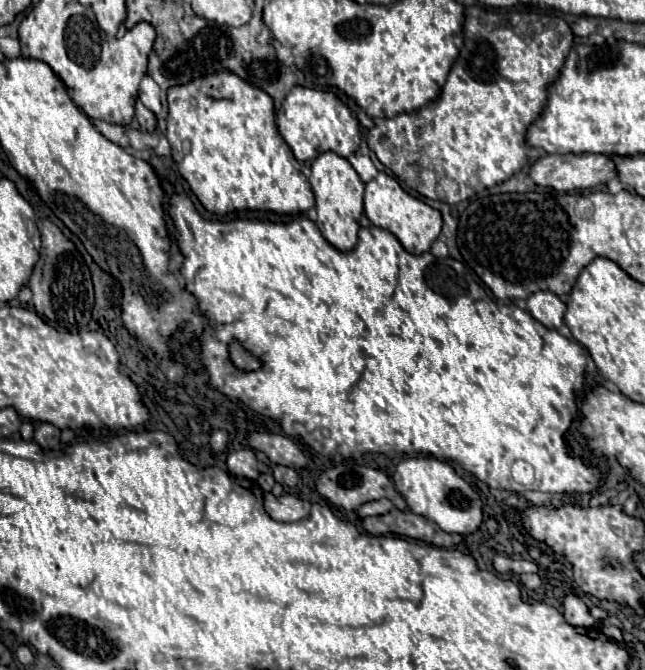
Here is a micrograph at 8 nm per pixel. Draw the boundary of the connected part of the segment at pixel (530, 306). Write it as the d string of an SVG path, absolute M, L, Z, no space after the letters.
M537 291L527 299L527 311L545 327L561 327L565 315L565 303L551 291Z

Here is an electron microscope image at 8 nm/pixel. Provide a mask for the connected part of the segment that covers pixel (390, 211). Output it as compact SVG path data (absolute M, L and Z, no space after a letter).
M379 173L375 179L365 183L365 207L367 207L367 217L375 227L391 231L399 243L413 255L421 255L431 249L433 241L441 233L441 213L427 203L423 203L417 197L411 197L393 177L387 173Z

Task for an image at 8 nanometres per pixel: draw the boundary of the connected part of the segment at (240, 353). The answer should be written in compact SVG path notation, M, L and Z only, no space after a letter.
M233 343L229 347L229 353L231 353L231 361L239 367L239 369L245 369L245 371L253 371L253 369L259 369L259 359L255 359L253 355L249 355L239 343Z

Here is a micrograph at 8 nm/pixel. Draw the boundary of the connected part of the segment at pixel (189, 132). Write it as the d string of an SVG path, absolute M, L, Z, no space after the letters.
M215 71L193 79L181 87L169 87L167 91L167 139L171 143L173 159L179 167L181 177L189 183L201 205L213 213L231 213L243 209L275 211L299 215L315 205L315 197L301 165L293 161L289 145L279 135L275 125L273 99L265 91L237 79L233 71Z

